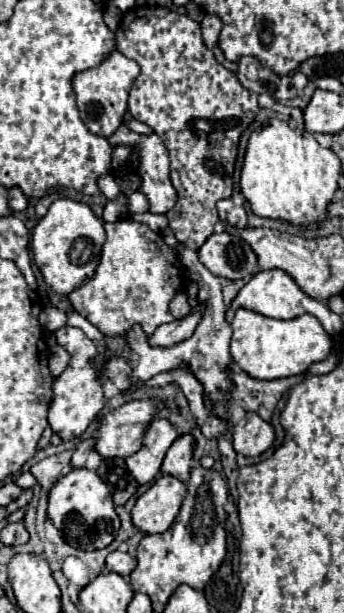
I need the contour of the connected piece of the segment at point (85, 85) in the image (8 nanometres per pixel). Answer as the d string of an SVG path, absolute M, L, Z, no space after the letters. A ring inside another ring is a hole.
M116 47L114 51L94 69L86 69L78 75L74 75L72 85L78 101L78 111L80 119L86 123L86 127L92 133L100 133L102 137L110 137L122 123L122 115L126 113L126 99L130 93L130 87L134 85L134 79L138 77L138 63L122 55Z

